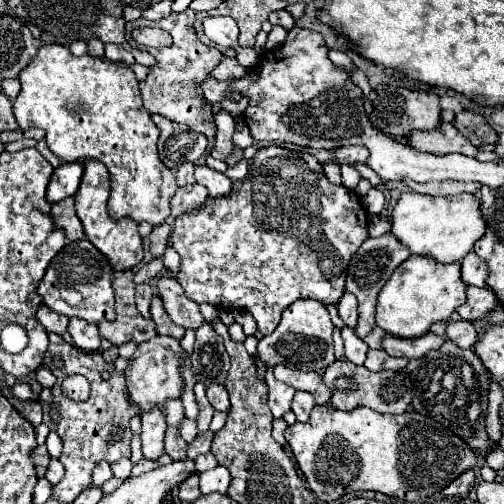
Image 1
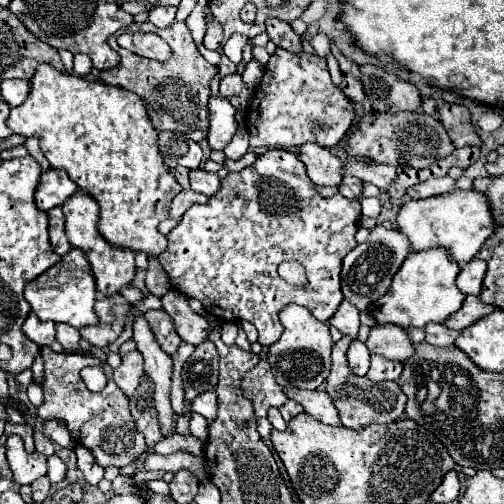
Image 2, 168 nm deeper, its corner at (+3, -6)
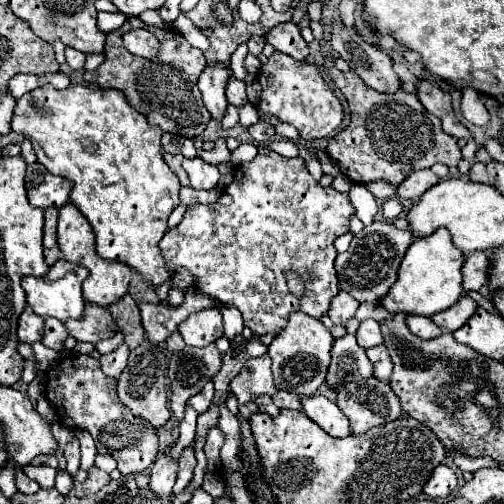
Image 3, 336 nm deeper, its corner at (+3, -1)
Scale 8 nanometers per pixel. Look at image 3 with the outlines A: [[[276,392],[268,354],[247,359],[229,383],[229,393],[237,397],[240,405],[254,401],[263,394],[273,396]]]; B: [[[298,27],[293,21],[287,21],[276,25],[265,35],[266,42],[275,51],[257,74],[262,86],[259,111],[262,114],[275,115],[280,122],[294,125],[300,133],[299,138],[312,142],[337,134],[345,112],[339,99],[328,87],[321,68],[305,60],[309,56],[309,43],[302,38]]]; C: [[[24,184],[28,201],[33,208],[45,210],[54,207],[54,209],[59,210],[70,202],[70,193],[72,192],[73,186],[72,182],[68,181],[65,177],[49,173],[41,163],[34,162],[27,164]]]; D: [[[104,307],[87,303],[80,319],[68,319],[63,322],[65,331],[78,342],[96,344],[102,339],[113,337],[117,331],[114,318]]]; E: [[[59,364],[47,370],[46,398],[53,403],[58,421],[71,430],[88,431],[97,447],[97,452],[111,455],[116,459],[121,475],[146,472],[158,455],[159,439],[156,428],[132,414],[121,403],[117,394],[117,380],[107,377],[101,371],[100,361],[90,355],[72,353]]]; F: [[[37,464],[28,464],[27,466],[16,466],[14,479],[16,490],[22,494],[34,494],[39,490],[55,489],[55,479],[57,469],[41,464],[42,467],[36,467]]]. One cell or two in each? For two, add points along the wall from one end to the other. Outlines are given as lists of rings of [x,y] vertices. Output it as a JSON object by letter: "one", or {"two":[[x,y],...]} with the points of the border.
{"A":"one","B":{"two":[[275,50],[285,52],[296,60],[304,60]]},"C":"one","D":"one","E":"one","F":{"two":[[23,468],[22,471],[41,489]]}}

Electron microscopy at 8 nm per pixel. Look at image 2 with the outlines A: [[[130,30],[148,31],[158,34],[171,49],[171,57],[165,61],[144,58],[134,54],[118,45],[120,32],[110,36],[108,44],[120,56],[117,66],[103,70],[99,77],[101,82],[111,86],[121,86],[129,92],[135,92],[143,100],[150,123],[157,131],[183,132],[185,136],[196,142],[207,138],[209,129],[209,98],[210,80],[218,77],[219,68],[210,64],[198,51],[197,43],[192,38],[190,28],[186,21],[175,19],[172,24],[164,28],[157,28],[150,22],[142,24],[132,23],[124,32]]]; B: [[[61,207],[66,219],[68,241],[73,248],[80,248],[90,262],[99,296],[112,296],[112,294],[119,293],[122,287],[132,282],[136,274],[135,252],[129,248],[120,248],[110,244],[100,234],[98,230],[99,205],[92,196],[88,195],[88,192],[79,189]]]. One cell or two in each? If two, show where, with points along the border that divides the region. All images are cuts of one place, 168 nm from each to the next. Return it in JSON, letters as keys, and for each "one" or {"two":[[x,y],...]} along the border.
{"A":"one","B":"one"}

